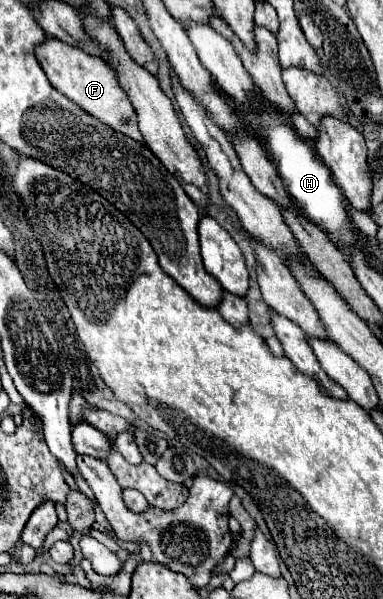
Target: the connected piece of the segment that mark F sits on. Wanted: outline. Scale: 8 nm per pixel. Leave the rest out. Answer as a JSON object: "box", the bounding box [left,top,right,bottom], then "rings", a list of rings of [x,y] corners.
{"box":[35,37,143,141],"rings":[[[47,37],[43,43],[39,43],[35,47],[35,55],[37,55],[37,61],[39,61],[41,69],[45,71],[49,83],[59,93],[63,93],[67,99],[71,99],[75,105],[79,105],[85,113],[93,115],[95,119],[109,125],[111,129],[115,129],[135,141],[143,141],[139,127],[137,127],[137,115],[135,115],[129,99],[125,97],[125,93],[119,89],[115,73],[109,69],[109,65],[101,57],[93,57],[93,55],[85,53],[83,49],[77,49],[69,43],[57,41],[53,37]]]}

